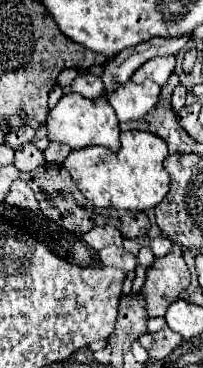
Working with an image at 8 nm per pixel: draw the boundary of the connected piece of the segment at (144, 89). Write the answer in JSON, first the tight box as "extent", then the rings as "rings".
{"extent":[109,81,161,121],"rings":[[[129,81],[109,97],[109,103],[115,109],[119,121],[133,121],[147,115],[157,105],[159,93],[161,87],[155,85],[155,81],[143,81],[139,85]]]}

